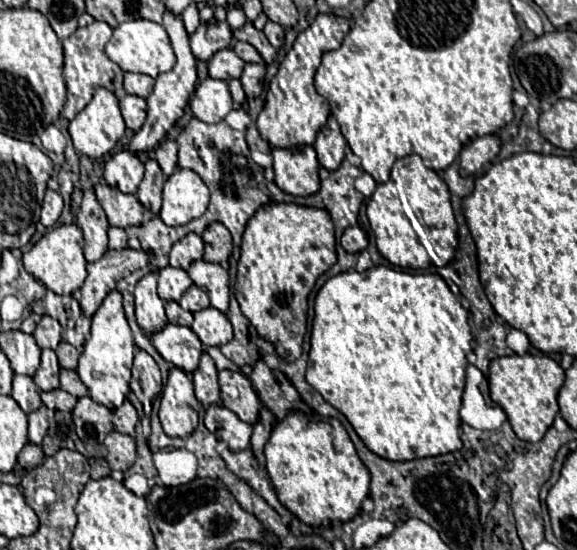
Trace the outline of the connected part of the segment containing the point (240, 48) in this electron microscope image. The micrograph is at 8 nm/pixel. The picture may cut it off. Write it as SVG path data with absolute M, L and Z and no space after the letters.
M235 42L233 50L235 50L237 56L239 56L241 60L245 60L245 62L255 62L255 64L261 64L261 62L263 62L261 54L259 54L251 44L247 44L247 42Z

